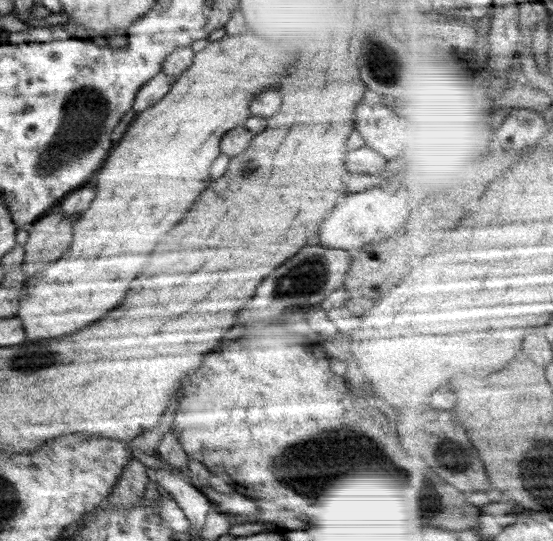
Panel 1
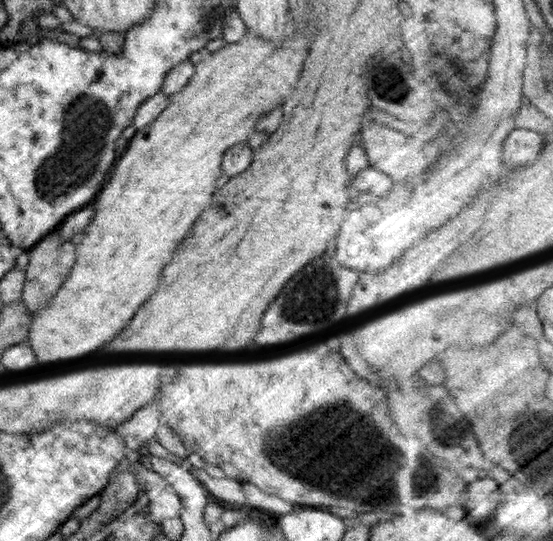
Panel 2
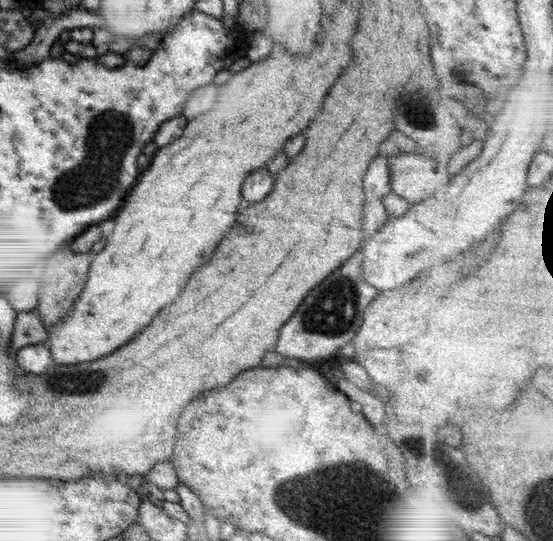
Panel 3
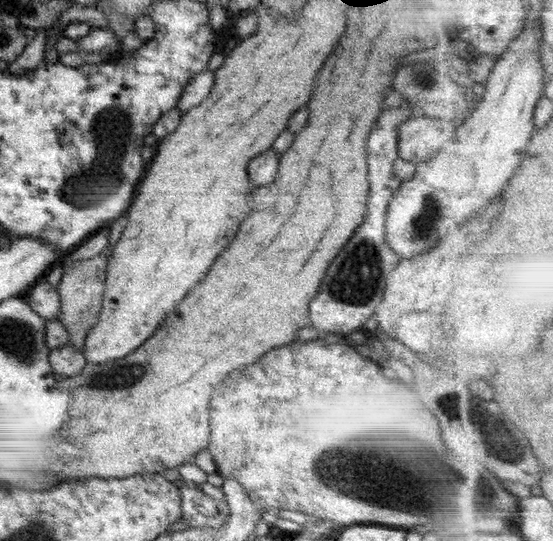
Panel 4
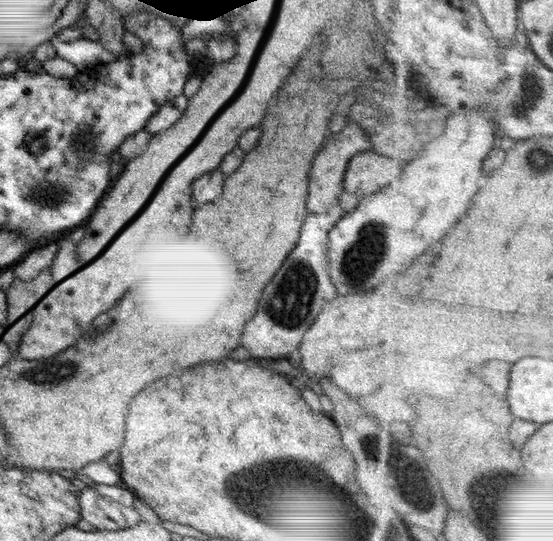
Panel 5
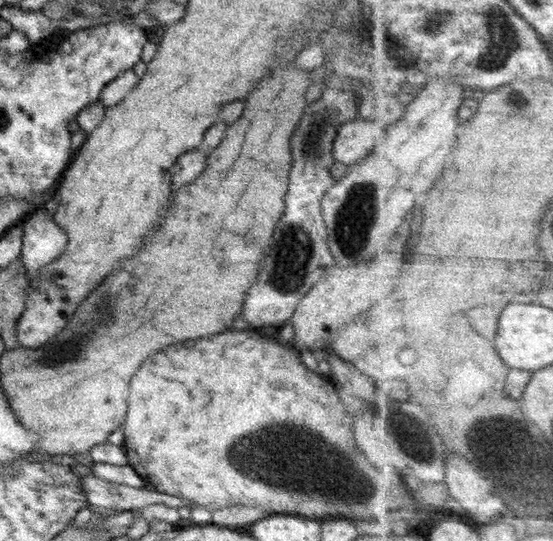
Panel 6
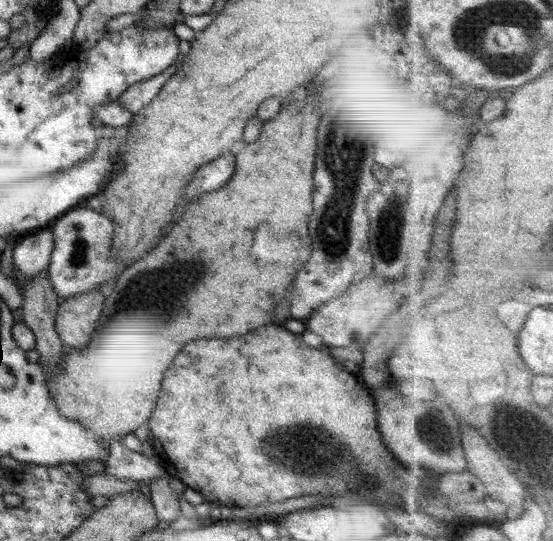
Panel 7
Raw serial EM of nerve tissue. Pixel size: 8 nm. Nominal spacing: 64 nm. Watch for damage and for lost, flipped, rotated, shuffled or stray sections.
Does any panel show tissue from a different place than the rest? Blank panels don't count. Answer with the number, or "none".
none

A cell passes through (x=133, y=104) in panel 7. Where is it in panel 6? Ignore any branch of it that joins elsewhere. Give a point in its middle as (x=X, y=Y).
(x=116, y=92)

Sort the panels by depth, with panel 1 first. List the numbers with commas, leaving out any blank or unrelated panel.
1, 2, 3, 4, 5, 6, 7

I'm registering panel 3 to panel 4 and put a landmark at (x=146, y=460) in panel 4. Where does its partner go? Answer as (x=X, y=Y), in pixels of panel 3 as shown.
(x=107, y=467)

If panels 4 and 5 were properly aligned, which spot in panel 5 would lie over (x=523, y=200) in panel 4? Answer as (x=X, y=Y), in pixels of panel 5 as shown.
(x=467, y=250)

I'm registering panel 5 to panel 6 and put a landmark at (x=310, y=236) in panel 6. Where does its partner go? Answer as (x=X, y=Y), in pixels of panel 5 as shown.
(x=318, y=268)

